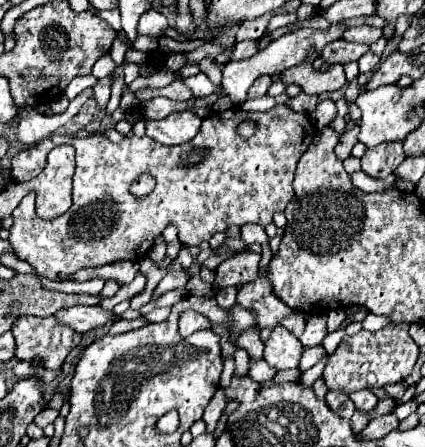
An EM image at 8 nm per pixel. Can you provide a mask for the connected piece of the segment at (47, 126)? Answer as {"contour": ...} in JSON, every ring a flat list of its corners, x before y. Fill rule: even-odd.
{"contour":[[94,87,80,93,74,100,69,102,69,107,62,114,44,116,38,112,38,108,22,108,20,110,20,124,18,124,18,140,24,144,36,144,42,138,48,138,56,128,66,124,81,109,81,107,94,94]]}

